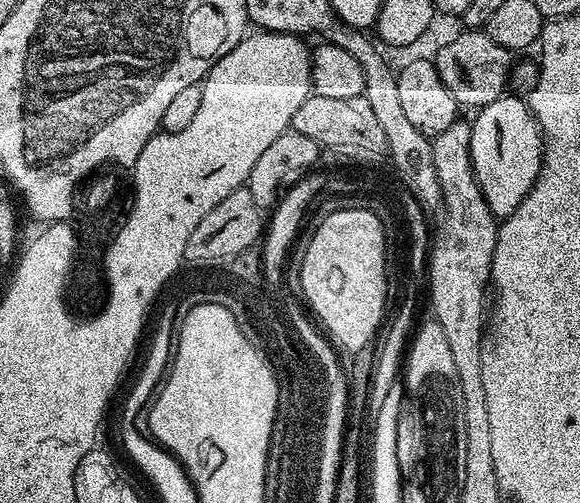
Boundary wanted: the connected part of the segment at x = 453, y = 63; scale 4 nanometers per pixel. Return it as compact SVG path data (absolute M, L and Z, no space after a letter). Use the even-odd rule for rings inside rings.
M464 29L456 33L451 44L434 53L433 61L441 76L441 84L449 88L460 107L482 108L508 93L507 81L511 78L512 51L501 48L483 30Z

